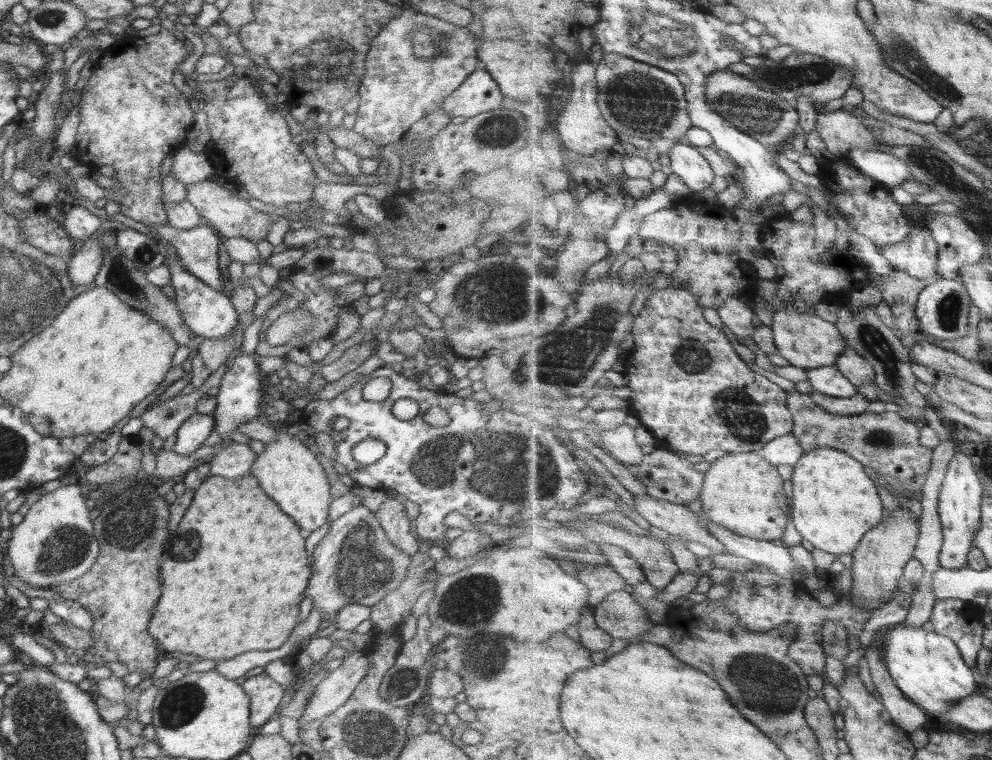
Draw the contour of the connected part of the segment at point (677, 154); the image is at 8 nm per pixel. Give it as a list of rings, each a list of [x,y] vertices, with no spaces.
[[[676,144],[669,151],[674,174],[682,176],[694,192],[708,190],[716,180],[716,172],[708,158],[704,158],[692,144]]]

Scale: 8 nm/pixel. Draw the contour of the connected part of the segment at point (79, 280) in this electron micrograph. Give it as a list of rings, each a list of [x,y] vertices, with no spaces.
[[[88,238],[80,250],[68,260],[67,275],[72,285],[84,286],[95,282],[103,261],[103,248],[96,238]]]

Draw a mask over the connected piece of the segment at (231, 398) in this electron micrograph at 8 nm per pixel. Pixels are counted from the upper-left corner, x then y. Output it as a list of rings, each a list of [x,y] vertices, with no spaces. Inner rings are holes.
[[[237,346],[231,354],[232,361],[228,365],[228,370],[223,374],[220,382],[219,392],[215,396],[217,407],[213,414],[216,422],[216,431],[219,436],[228,437],[233,431],[238,430],[241,424],[245,422],[259,419],[261,414],[260,402],[262,381],[260,381],[261,373],[259,372],[258,363],[252,354],[239,353],[241,346]]]

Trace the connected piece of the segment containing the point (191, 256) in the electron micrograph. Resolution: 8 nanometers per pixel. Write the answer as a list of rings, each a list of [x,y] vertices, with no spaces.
[[[205,219],[190,230],[176,229],[170,224],[152,225],[152,234],[164,244],[175,246],[179,260],[186,270],[212,289],[222,289],[218,269],[220,240]]]

